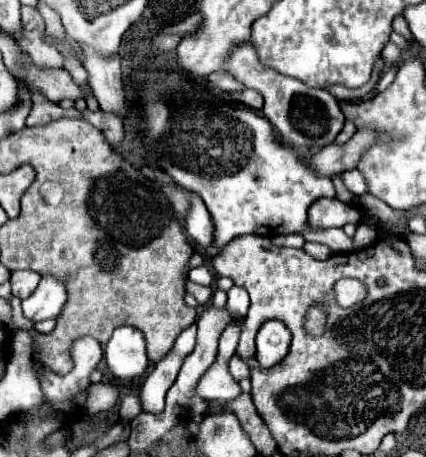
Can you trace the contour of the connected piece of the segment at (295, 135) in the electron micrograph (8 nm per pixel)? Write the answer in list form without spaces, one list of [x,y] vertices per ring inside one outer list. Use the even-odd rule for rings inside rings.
[[[243,42],[243,44],[233,46],[229,60],[227,60],[227,72],[233,78],[237,78],[245,88],[255,88],[263,94],[263,98],[265,98],[263,114],[273,124],[273,128],[279,130],[283,142],[289,146],[323,148],[327,144],[333,144],[333,140],[337,138],[337,134],[341,132],[341,128],[345,124],[345,116],[339,108],[339,102],[329,90],[309,88],[307,84],[303,84],[295,78],[279,76],[275,70],[267,70],[267,68],[259,66],[255,48],[251,44]]]

